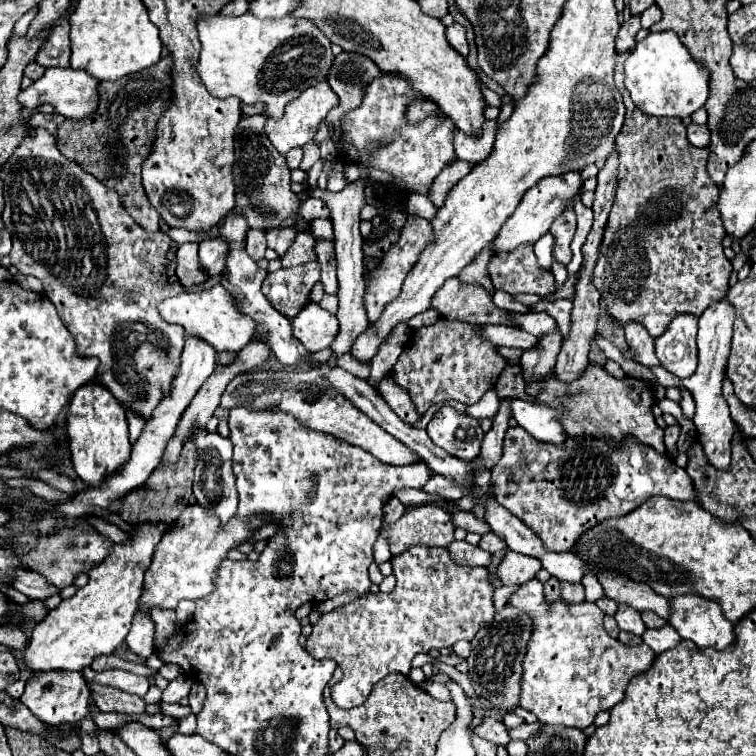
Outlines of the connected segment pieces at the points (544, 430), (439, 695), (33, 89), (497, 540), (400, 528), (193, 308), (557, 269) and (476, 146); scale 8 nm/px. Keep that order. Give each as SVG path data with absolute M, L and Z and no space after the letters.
M515 398L511 400L511 410L517 424L525 428L539 442L559 446L569 438L569 434L561 424L561 412L553 410L551 406L537 404L537 402L533 404L533 402Z
M425 680L425 682L419 684L419 688L423 688L423 690L425 690L431 698L435 698L435 700L443 700L443 702L451 700L449 690L447 690L443 684L439 684L439 682L429 682L429 680Z
M47 68L47 72L33 82L33 86L29 86L19 94L19 102L23 102L27 108L35 108L43 102L49 102L65 118L79 120L89 116L97 108L99 104L97 96L99 96L99 80L95 80L95 76L91 76L89 72L73 70L73 68Z
M491 532L491 534L485 534L485 536L481 538L479 546L481 546L483 550L491 552L491 554L495 554L495 552L499 552L499 550L505 550L505 548L507 548L507 544L503 544L503 538L501 538L501 536L495 536L493 532Z
M419 506L405 512L397 522L385 526L391 554L409 546L449 546L455 540L455 524L449 512L437 506Z
M217 284L209 290L203 290L199 294L183 292L179 296L167 298L157 306L157 310L165 322L183 326L185 336L209 342L215 348L215 352L239 352L239 350L243 350L249 344L253 330L255 330L255 322L237 310L237 306L231 302L231 296L227 294L227 290L221 284Z
M554 261L552 263L551 272L553 272L553 275L555 276L556 289L558 290L568 277L567 266Z
M485 120L479 136L471 136L455 128L453 146L455 146L457 158L467 160L467 162L483 162L491 154L495 132L497 132L495 120Z

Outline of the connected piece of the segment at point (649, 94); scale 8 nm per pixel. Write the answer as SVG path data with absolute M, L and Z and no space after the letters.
M649 32L647 38L637 42L625 62L625 88L635 106L649 116L687 118L699 110L709 96L709 72L705 64L691 56L675 32Z

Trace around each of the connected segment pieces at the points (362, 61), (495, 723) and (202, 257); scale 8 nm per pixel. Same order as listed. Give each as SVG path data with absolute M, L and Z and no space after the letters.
M349 52L335 56L331 72L327 74L327 82L331 90L339 96L339 106L331 110L325 118L329 132L339 128L343 112L351 112L361 104L363 88L367 88L367 84L371 84L375 76L381 76L381 70L371 58Z
M483 716L483 722L473 730L479 738L485 738L497 746L507 746L511 742L509 738L509 732L505 730L503 722L497 720L497 718L491 718L491 716Z
M205 240L199 244L199 264L203 264L203 272L207 276L217 276L225 268L227 244L223 240Z

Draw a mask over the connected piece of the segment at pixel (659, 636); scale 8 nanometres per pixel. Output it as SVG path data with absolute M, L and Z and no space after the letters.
M667 624L667 626L661 628L661 630L647 630L647 632L643 634L643 642L645 642L649 648L653 648L655 654L661 654L661 652L665 652L665 650L675 648L675 646L681 642L681 638L677 636L675 628L671 628L671 624Z

